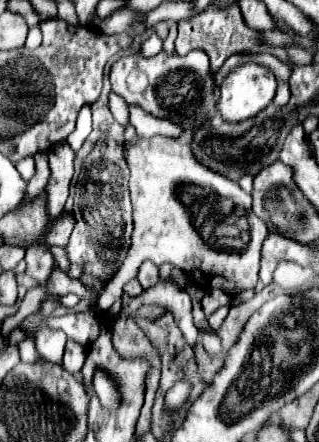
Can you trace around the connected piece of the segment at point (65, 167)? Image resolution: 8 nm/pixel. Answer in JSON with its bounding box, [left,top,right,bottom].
[44,142,76,220]

